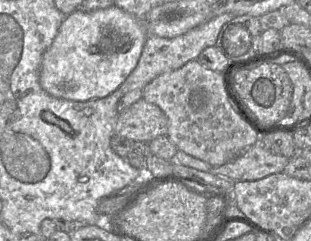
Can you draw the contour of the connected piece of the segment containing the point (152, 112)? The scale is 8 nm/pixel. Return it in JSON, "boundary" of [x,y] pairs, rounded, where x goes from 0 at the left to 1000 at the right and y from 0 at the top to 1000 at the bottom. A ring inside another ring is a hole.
{"boundary":[[[457,407],[383,469],[370,560],[479,589],[514,560],[537,560],[540,535],[534,473],[505,436]]]}

